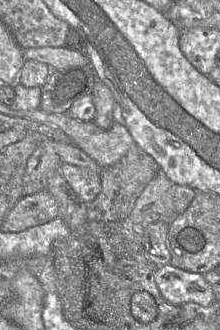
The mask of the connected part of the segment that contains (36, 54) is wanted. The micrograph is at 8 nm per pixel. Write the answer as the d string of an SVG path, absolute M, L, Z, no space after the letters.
M35 47L23 50L25 60L36 60L47 64L52 70L61 70L89 64L86 54L62 47Z

